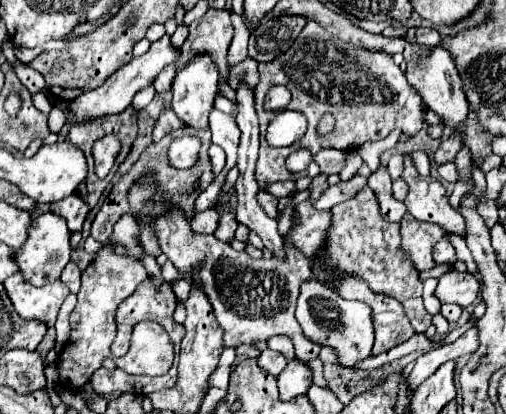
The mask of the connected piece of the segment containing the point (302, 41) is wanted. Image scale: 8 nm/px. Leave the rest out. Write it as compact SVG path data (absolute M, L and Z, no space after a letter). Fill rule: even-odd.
M309 20L291 48L271 62L259 64L259 84L255 86L255 110L261 128L261 148L257 160L257 184L265 190L273 182L295 180L295 176L317 176L319 166L311 162L303 172L289 172L285 166L291 148L271 148L265 140L267 126L275 118L273 112L263 110L265 90L271 84L283 84L291 90L293 100L287 110L297 110L307 116L307 132L293 148L307 148L313 156L323 148L357 150L369 140L383 140L393 128L401 128L403 134L415 136L423 128L423 106L415 90L409 86L403 70L393 62L387 52L373 52L347 44L337 36L331 36L317 22ZM323 114L335 116L335 128L329 134L319 134L319 118Z

